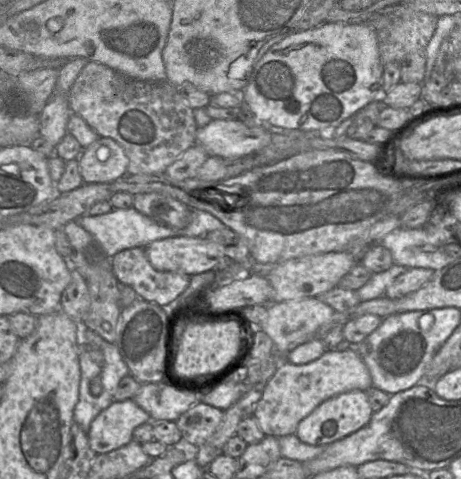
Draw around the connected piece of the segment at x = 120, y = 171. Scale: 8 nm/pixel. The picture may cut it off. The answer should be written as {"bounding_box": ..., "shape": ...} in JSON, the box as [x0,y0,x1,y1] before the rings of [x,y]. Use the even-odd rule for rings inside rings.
{"bounding_box":[78,137,129,183],"shape":[[[99,137],[78,157],[83,183],[112,183],[127,174],[129,159],[110,137]]]}

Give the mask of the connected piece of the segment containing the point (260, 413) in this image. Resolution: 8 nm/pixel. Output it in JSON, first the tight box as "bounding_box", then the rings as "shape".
{"bounding_box":[253,347,372,436],"shape":[[[355,347],[345,351],[326,350],[320,358],[307,364],[284,361],[266,384],[253,417],[266,436],[292,435],[299,423],[323,402],[341,393],[367,391],[372,386],[370,372]]]}

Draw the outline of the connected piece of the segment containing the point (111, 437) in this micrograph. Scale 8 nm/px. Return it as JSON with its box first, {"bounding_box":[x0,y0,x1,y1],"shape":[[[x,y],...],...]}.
{"bounding_box":[89,399,150,454],"shape":[[[133,399],[114,400],[92,420],[89,445],[96,454],[116,450],[133,440],[135,428],[150,421],[150,415]]]}

